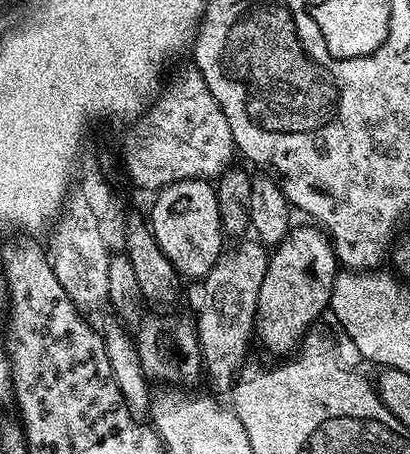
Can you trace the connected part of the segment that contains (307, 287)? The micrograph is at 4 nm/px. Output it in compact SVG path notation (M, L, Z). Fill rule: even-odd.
M279 246L271 253L267 272L261 281L260 296L256 301L255 331L270 352L280 358L291 355L313 327L312 322L329 307L332 299L333 280L338 273L338 263L333 247L328 250L281 250Z

